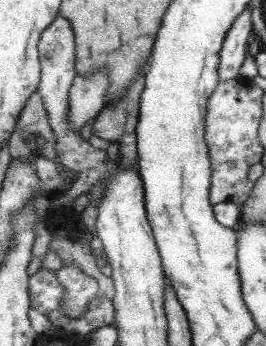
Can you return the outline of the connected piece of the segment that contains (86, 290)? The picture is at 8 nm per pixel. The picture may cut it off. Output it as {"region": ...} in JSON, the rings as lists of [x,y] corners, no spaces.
{"region":[[[77,264],[63,266],[55,271],[55,275],[65,288],[60,312],[69,316],[69,319],[83,316],[83,310],[97,294],[98,281],[81,272]]]}

